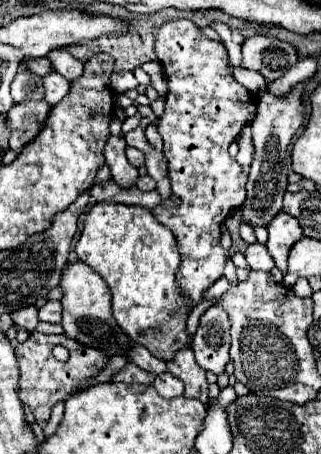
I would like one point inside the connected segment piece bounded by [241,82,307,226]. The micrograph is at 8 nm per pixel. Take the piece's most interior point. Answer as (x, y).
(276, 121)

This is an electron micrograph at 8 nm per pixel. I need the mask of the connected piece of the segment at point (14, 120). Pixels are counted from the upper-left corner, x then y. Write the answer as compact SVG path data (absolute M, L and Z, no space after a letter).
M45 100L21 102L7 112L7 122L11 126L11 150L19 154L29 142L37 138L49 118L51 106Z

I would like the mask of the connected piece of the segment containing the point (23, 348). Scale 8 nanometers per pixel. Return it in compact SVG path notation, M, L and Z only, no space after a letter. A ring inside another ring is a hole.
M31 332L29 340L15 348L15 356L17 356L17 362L19 362L19 370L21 370L19 400L31 408L39 426L47 424L47 420L51 416L51 408L57 400L69 398L87 378L99 374L107 364L105 354L99 354L99 350L91 350L87 346L79 346L79 342L67 338L65 334L45 336L45 334L39 334L39 332ZM55 346L65 346L69 350L69 360L67 362L55 360L55 356L51 352Z

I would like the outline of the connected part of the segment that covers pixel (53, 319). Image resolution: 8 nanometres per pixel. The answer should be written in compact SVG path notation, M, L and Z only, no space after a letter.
M49 300L45 306L39 308L39 320L59 324L61 322L61 302Z

